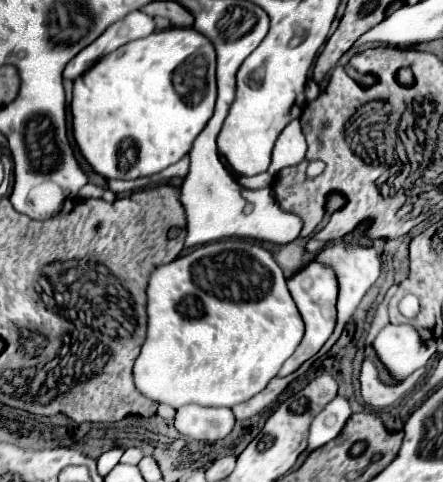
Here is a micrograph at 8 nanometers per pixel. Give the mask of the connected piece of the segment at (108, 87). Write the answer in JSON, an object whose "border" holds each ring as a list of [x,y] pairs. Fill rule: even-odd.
{"border":[[[188,27],[156,31],[112,51],[74,81],[70,103],[74,137],[96,173],[108,179],[148,177],[164,171],[190,153],[194,139],[202,133],[210,115],[214,115],[214,99],[196,107],[188,105],[174,89],[172,75],[176,67],[198,53],[206,43],[210,43],[206,35]],[[124,139],[134,139],[138,147],[138,159],[128,171],[120,169],[120,145]]]}

